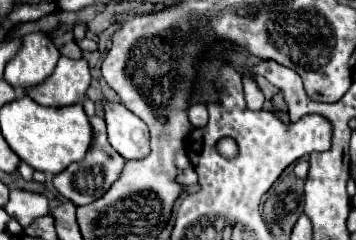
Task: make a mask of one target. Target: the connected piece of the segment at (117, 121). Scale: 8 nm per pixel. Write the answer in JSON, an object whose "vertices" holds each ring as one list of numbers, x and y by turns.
{"vertices":[[104,100,104,120,108,124,108,142,126,160,139,160,150,154,148,126,124,104]]}

